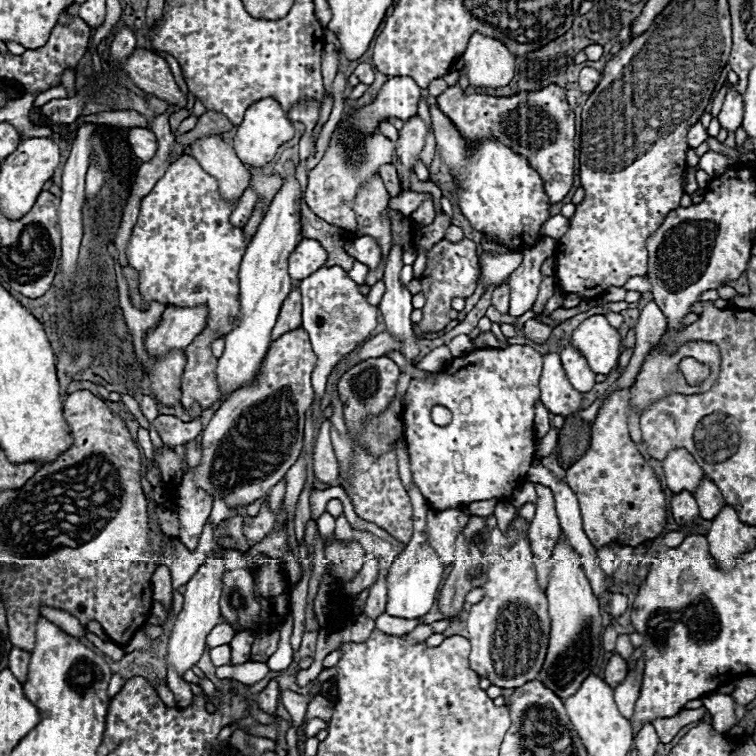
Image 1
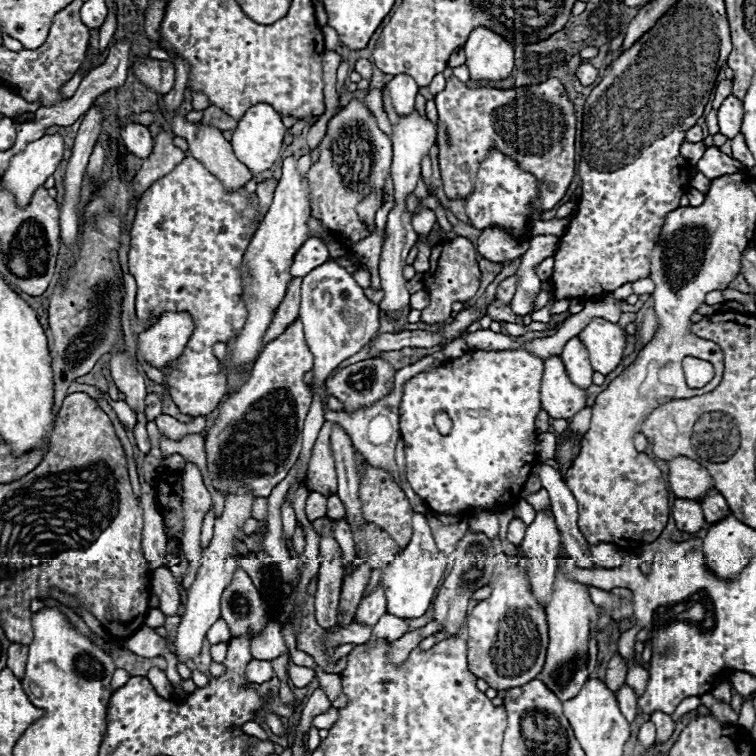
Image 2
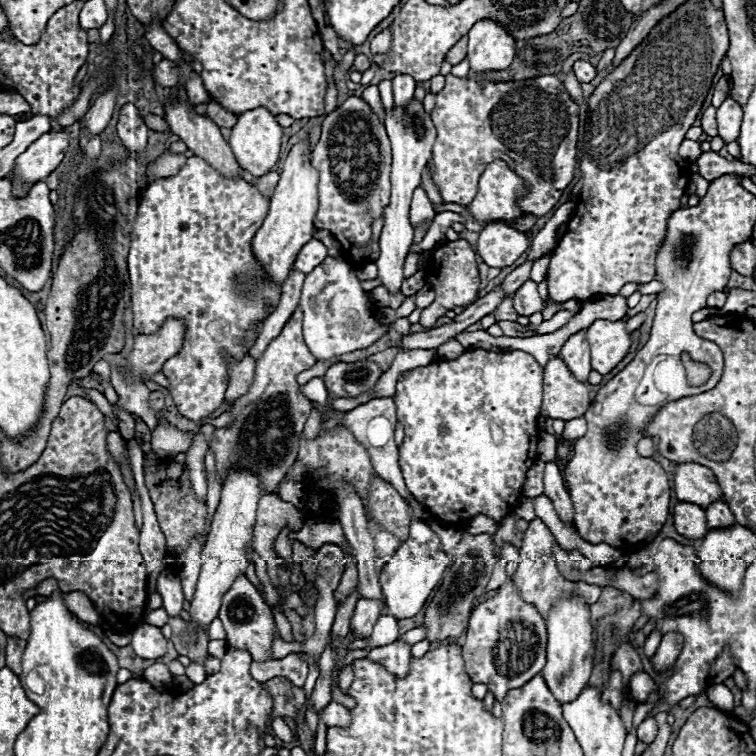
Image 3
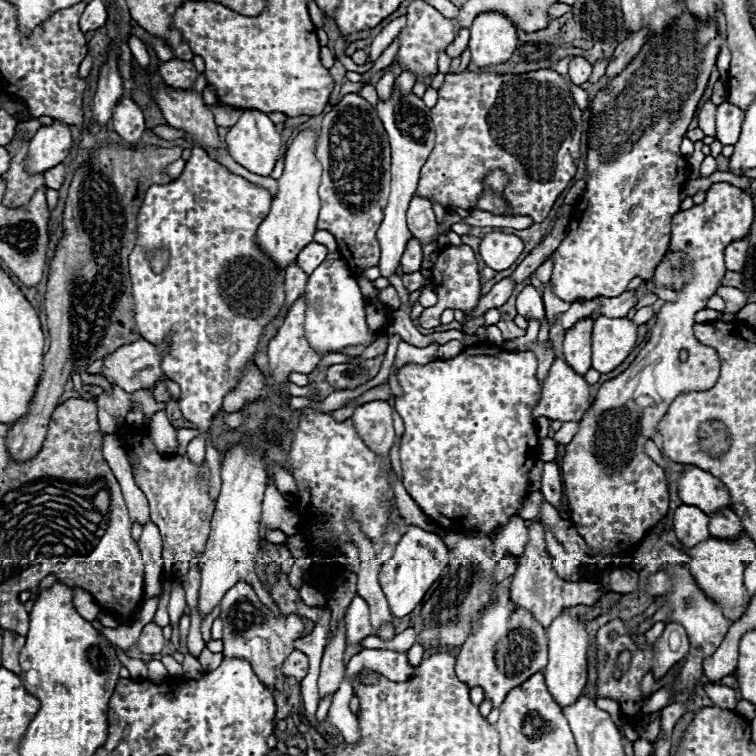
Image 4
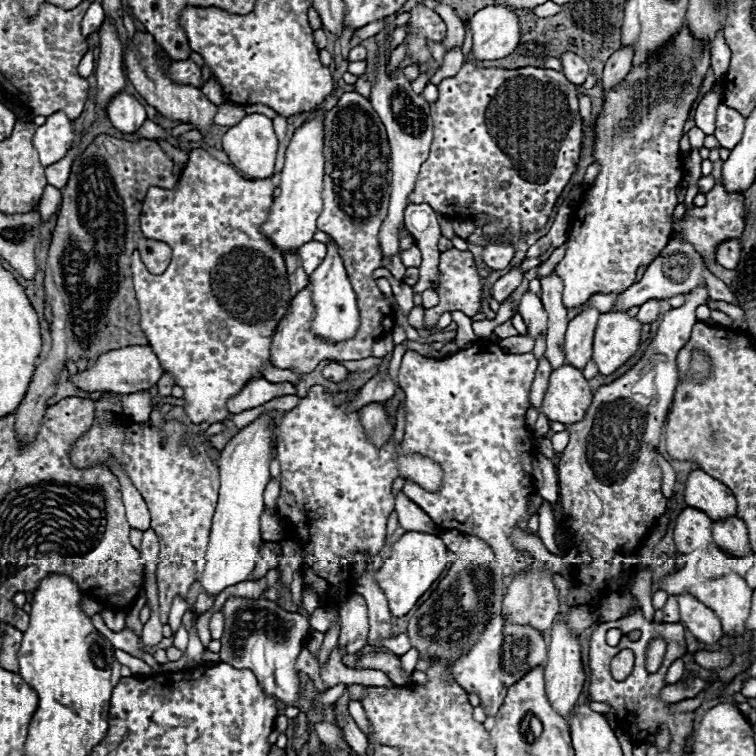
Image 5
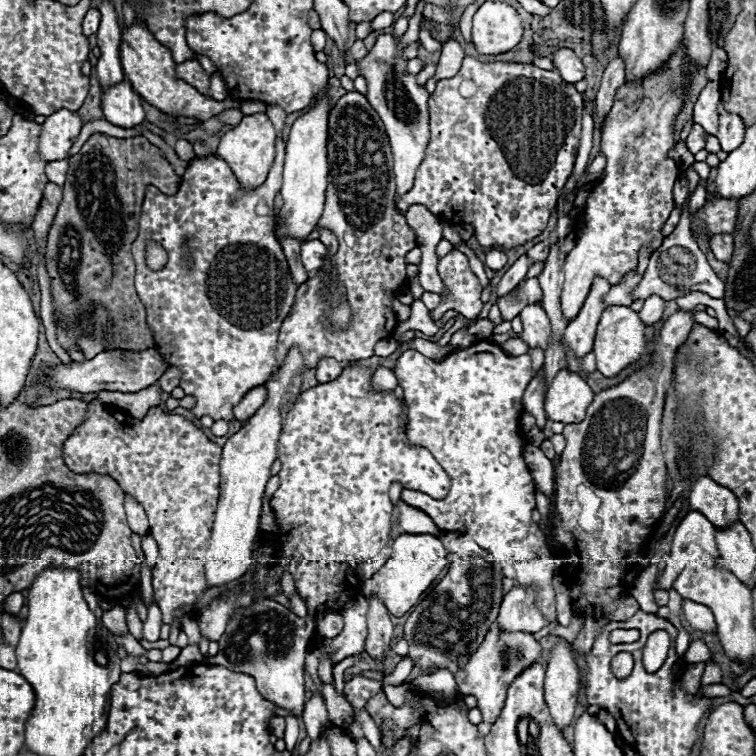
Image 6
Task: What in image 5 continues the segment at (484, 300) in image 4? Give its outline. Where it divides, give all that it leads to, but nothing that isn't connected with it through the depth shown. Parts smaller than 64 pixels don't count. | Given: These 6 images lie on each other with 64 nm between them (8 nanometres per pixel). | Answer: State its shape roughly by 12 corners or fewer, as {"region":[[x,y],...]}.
{"region":[[520,264],[492,286],[492,298],[498,302],[522,282]]}

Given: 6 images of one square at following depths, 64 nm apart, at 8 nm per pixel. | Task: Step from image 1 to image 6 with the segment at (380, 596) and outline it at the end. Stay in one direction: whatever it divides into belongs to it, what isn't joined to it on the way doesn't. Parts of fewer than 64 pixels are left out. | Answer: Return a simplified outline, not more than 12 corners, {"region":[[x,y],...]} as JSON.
{"region":[[368,600],[342,610],[346,626],[326,642],[332,664],[364,648]]}

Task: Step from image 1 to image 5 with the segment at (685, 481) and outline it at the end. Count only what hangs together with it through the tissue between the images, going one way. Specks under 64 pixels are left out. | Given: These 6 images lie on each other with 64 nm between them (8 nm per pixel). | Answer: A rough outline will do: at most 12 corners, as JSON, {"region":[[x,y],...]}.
{"region":[[702,470],[686,480],[686,502],[712,520],[736,516],[734,494]]}

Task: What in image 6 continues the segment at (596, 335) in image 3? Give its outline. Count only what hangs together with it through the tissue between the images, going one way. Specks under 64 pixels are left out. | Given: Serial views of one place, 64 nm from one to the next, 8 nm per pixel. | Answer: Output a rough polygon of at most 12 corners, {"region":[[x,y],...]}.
{"region":[[608,306],[594,338],[606,378],[646,354],[646,324],[628,306]]}

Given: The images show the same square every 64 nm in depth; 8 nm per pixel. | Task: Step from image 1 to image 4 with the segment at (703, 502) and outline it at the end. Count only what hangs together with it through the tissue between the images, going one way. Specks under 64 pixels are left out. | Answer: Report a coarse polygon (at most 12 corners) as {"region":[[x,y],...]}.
{"region":[[732,510],[710,516],[710,534],[736,540],[744,534],[740,518]]}

